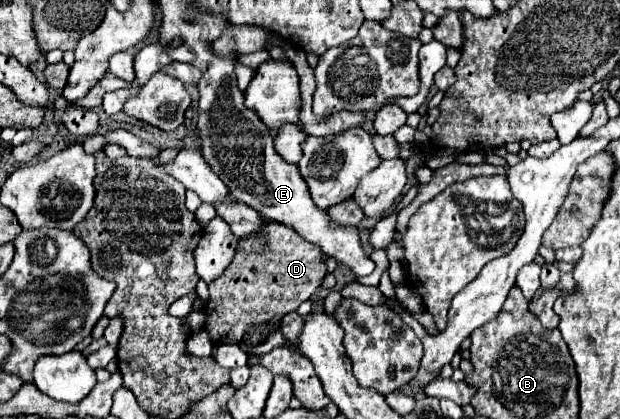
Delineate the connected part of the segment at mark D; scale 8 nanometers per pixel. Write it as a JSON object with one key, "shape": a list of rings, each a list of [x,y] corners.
{"shape":[[[267,222],[263,228],[269,246],[263,246],[257,238],[239,240],[229,268],[221,278],[209,284],[211,298],[205,308],[207,322],[203,328],[211,334],[215,344],[239,344],[251,326],[297,310],[323,282],[323,252],[315,244],[305,242],[293,228],[279,222]]]}

